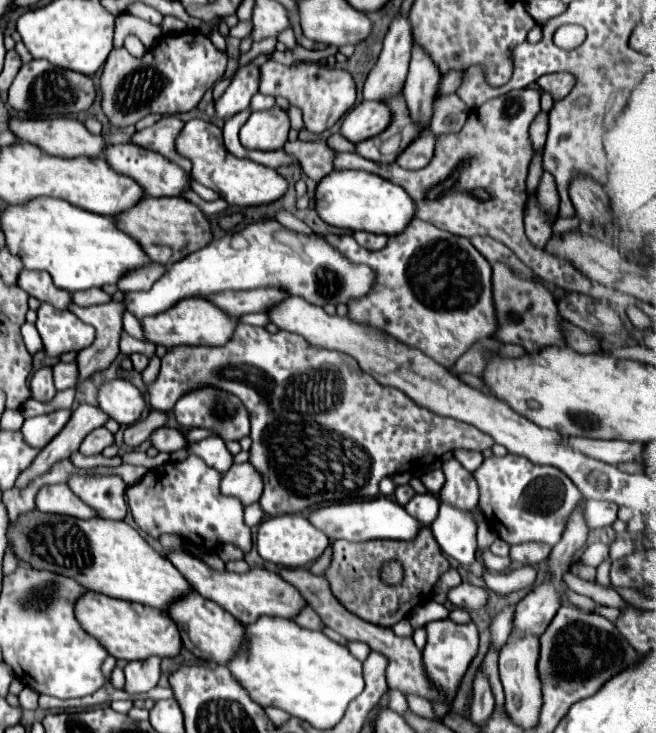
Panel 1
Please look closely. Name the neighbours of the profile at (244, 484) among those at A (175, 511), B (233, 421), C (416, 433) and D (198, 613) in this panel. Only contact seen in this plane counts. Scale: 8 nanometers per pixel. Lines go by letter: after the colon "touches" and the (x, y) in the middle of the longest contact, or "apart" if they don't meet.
A: touches (229, 495)
B: apart
C: touches (261, 475)
D: apart

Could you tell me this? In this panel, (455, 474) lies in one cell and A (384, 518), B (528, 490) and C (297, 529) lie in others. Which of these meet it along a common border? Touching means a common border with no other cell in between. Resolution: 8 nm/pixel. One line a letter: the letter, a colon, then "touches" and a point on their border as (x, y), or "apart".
A: apart
B: touches (478, 490)
C: apart

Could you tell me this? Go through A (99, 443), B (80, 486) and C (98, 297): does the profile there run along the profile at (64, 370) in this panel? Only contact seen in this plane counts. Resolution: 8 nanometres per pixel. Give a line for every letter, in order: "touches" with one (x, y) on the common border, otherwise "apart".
A: apart
B: apart
C: apart

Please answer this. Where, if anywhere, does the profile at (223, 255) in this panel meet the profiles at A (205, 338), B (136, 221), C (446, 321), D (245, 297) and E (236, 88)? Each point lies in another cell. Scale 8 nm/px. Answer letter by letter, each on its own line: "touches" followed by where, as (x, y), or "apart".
A: touches (172, 305)
B: touches (189, 254)
C: touches (354, 262)
D: touches (249, 289)
E: apart

